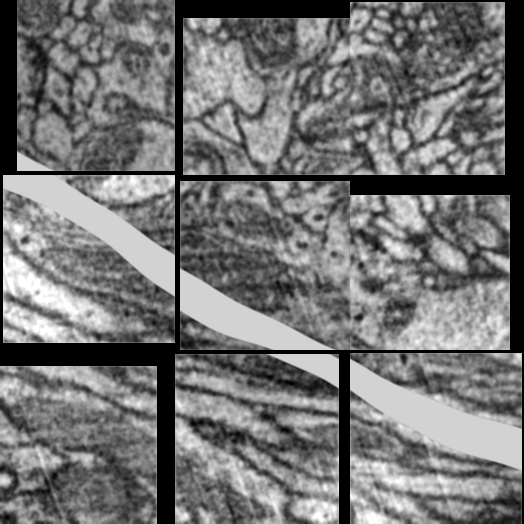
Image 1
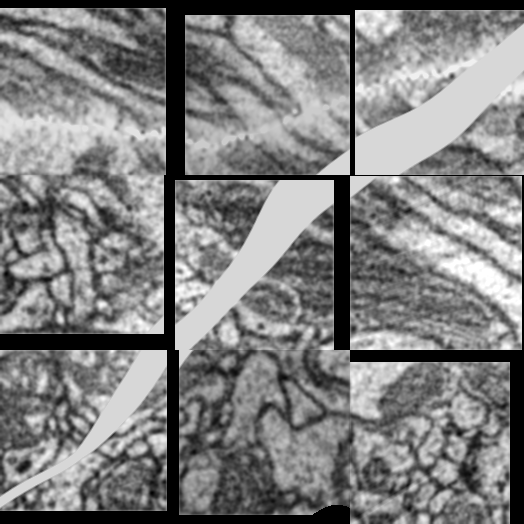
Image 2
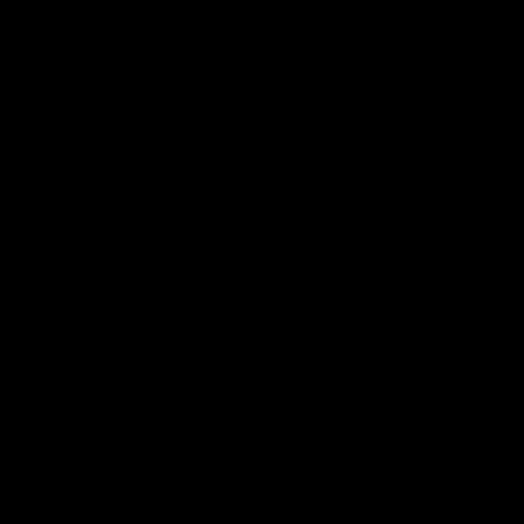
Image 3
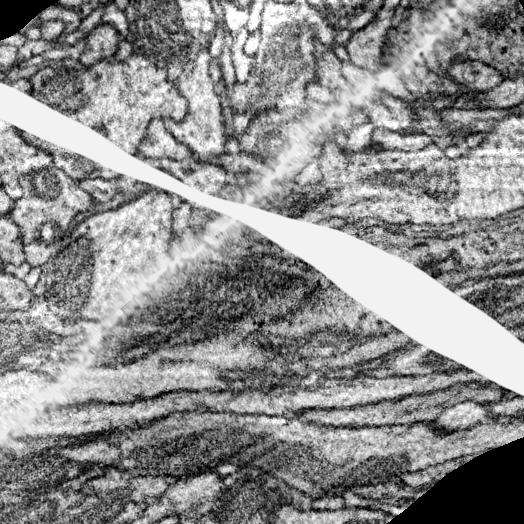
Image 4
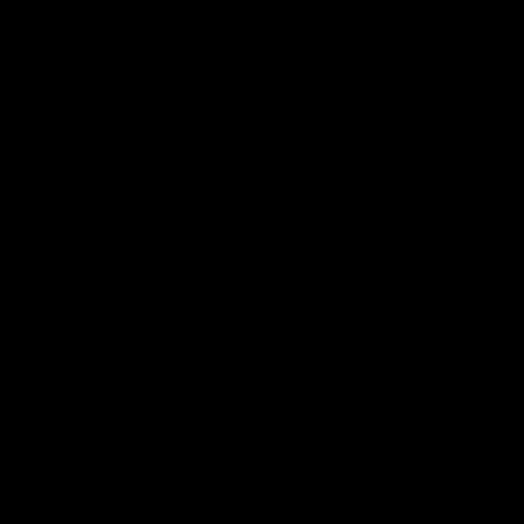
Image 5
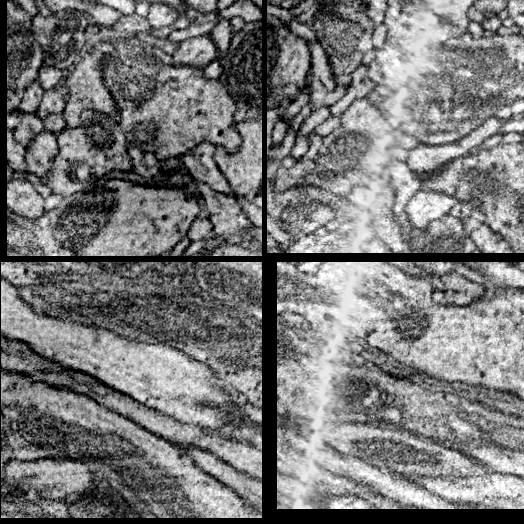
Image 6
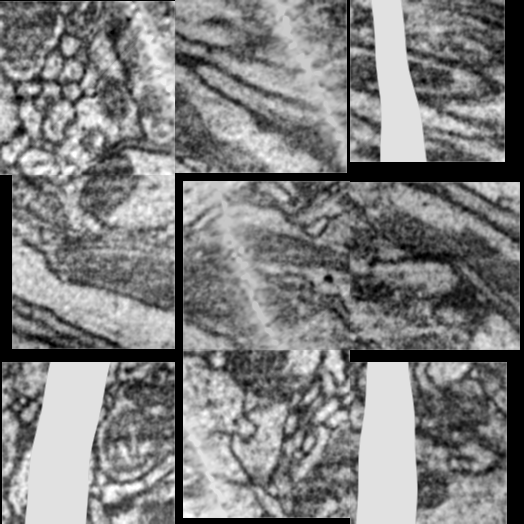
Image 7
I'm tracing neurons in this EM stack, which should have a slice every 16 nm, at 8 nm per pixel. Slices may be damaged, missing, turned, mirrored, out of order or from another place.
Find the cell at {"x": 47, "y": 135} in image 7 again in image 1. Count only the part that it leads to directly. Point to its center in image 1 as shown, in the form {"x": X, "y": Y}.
{"x": 85, "y": 81}

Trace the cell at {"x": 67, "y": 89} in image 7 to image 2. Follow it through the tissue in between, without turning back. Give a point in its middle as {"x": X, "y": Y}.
{"x": 418, "y": 476}

